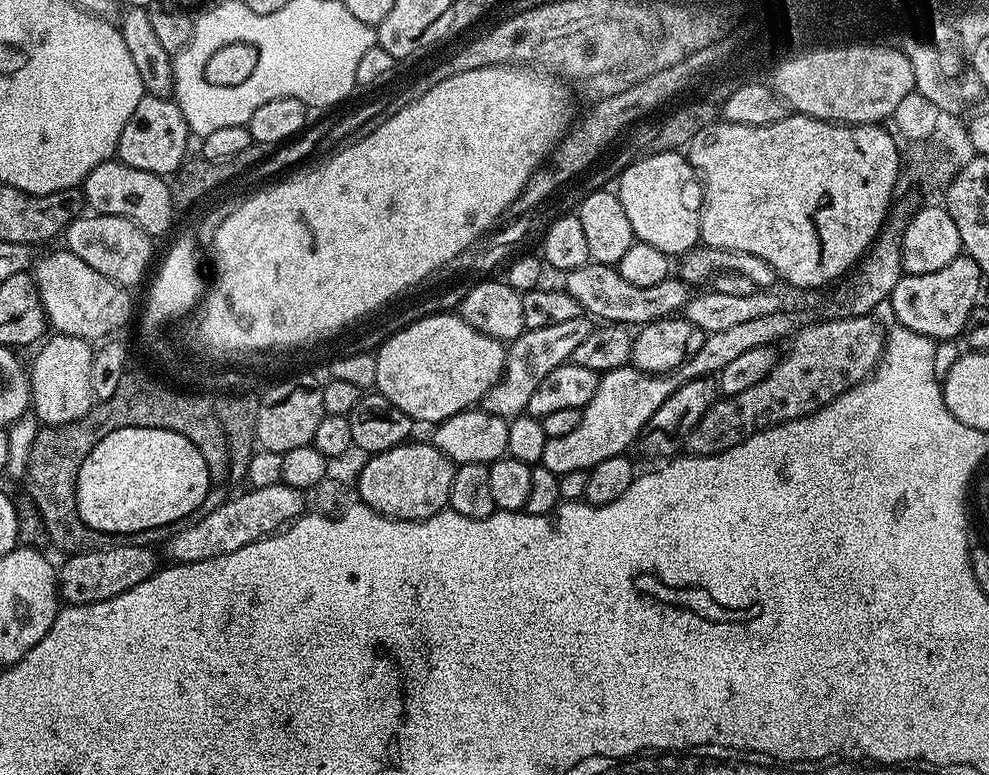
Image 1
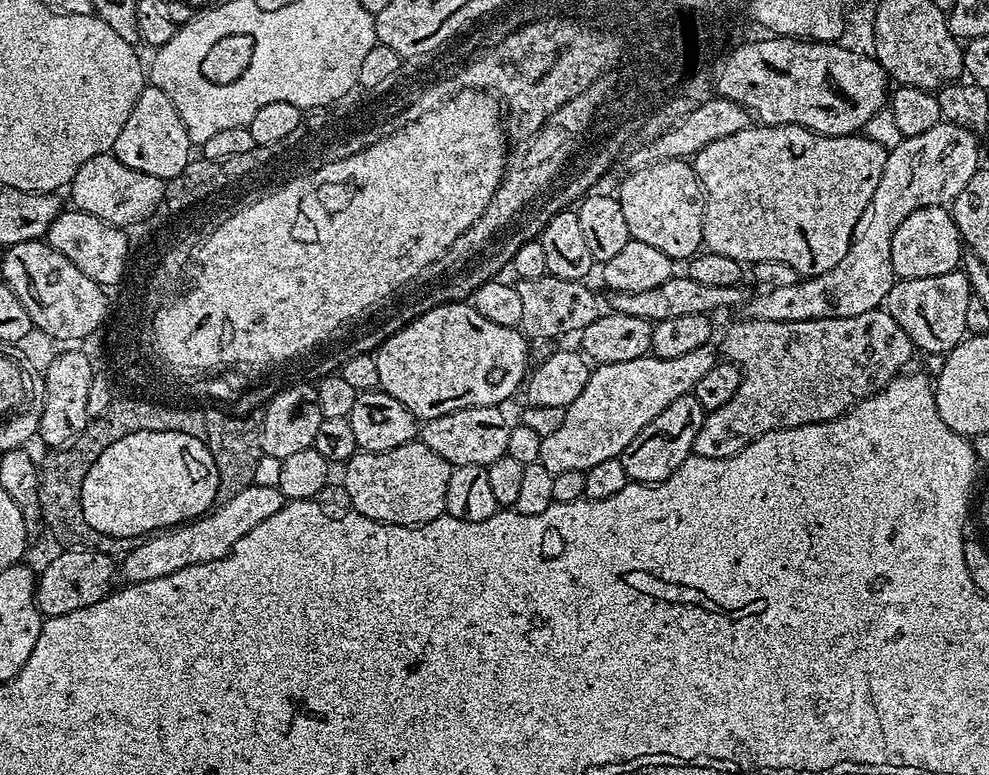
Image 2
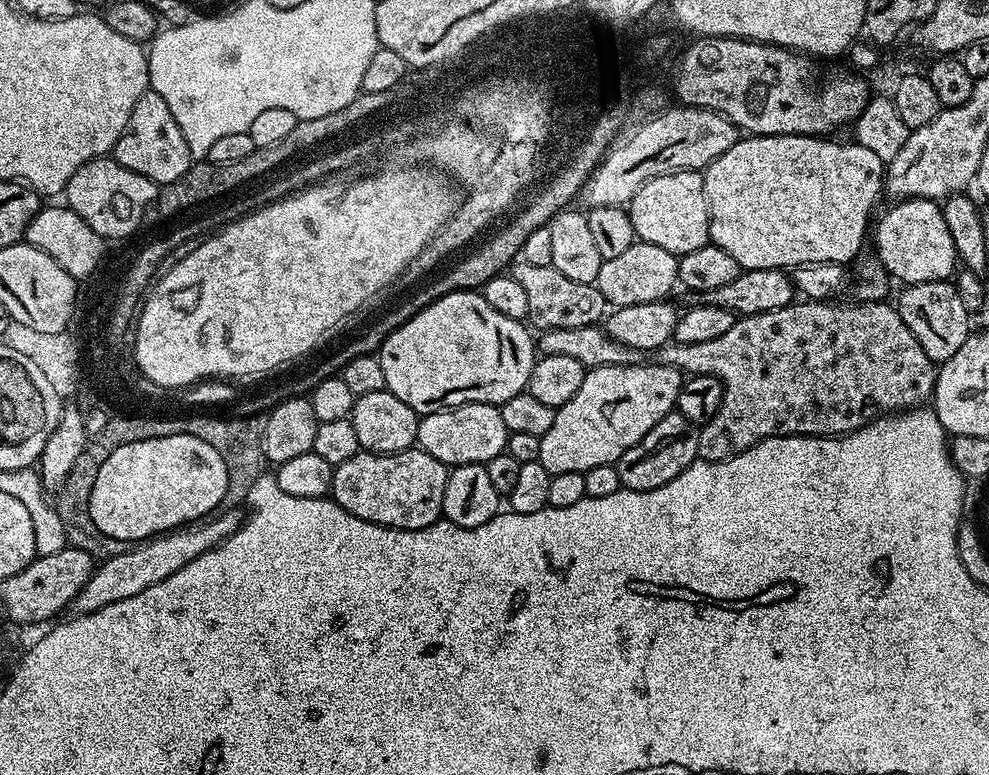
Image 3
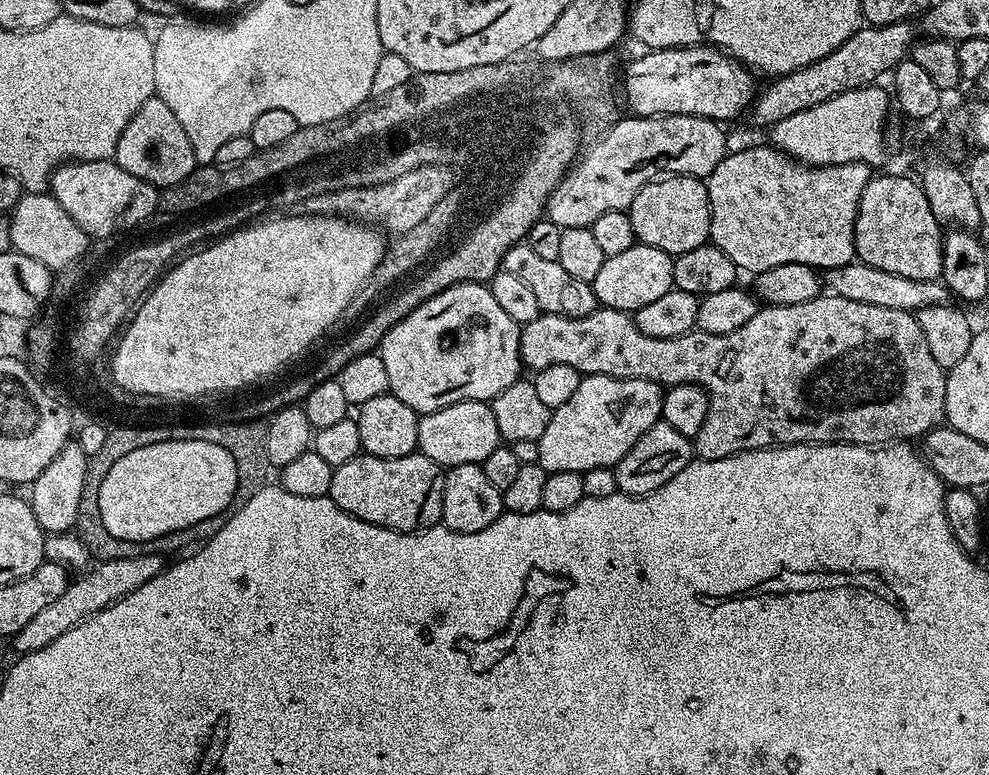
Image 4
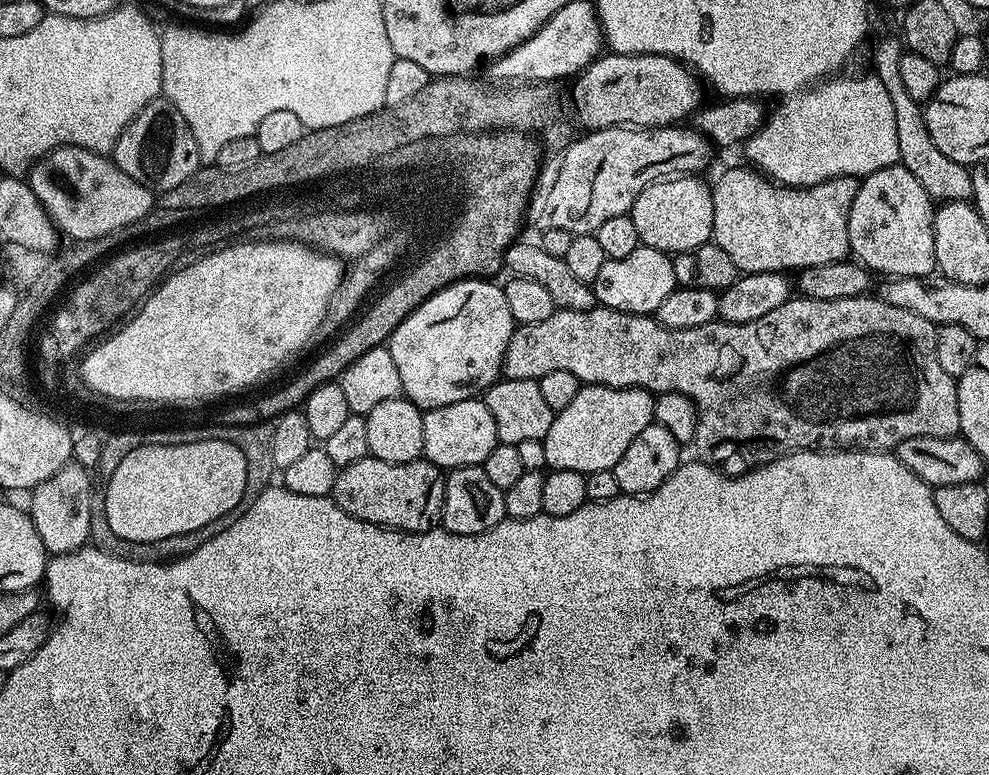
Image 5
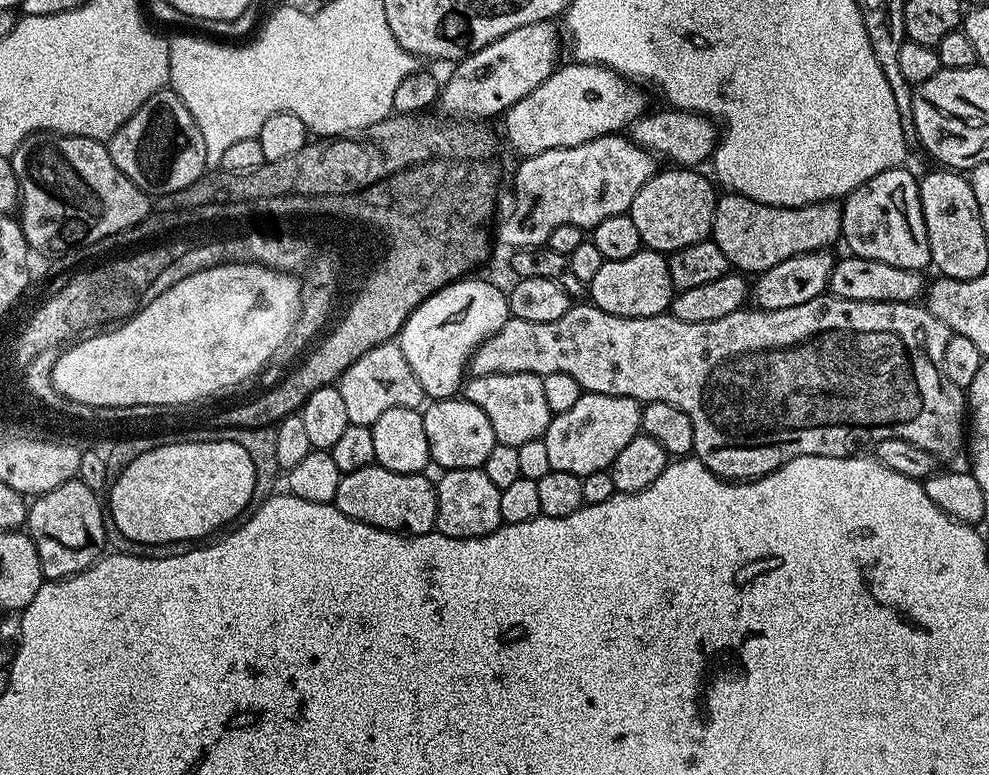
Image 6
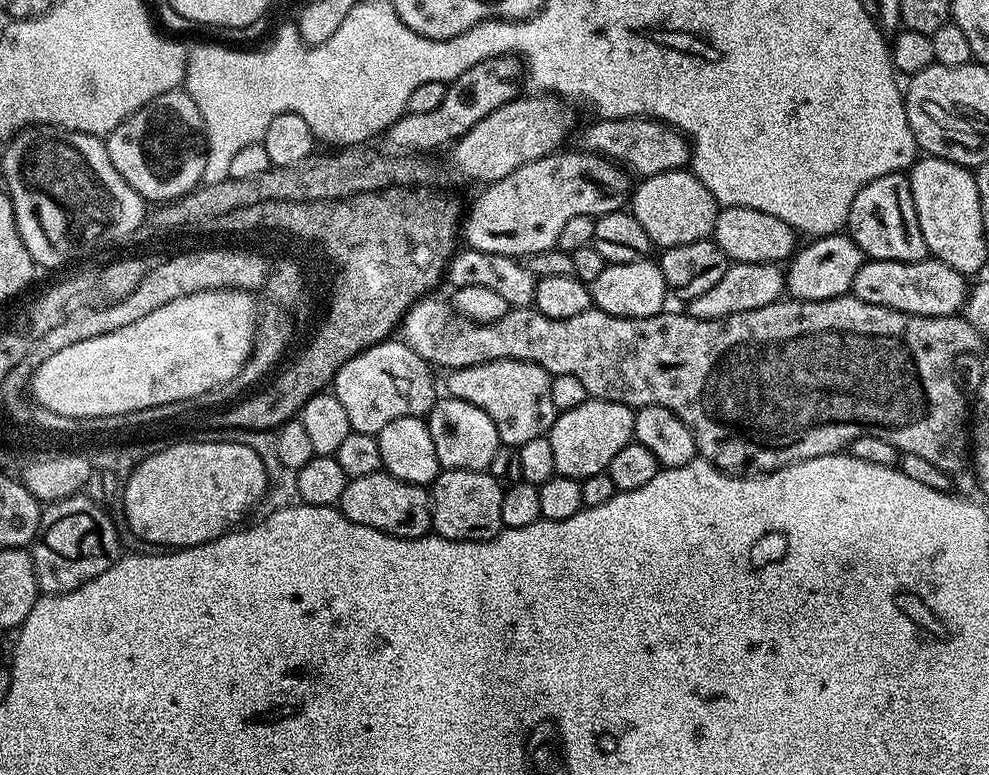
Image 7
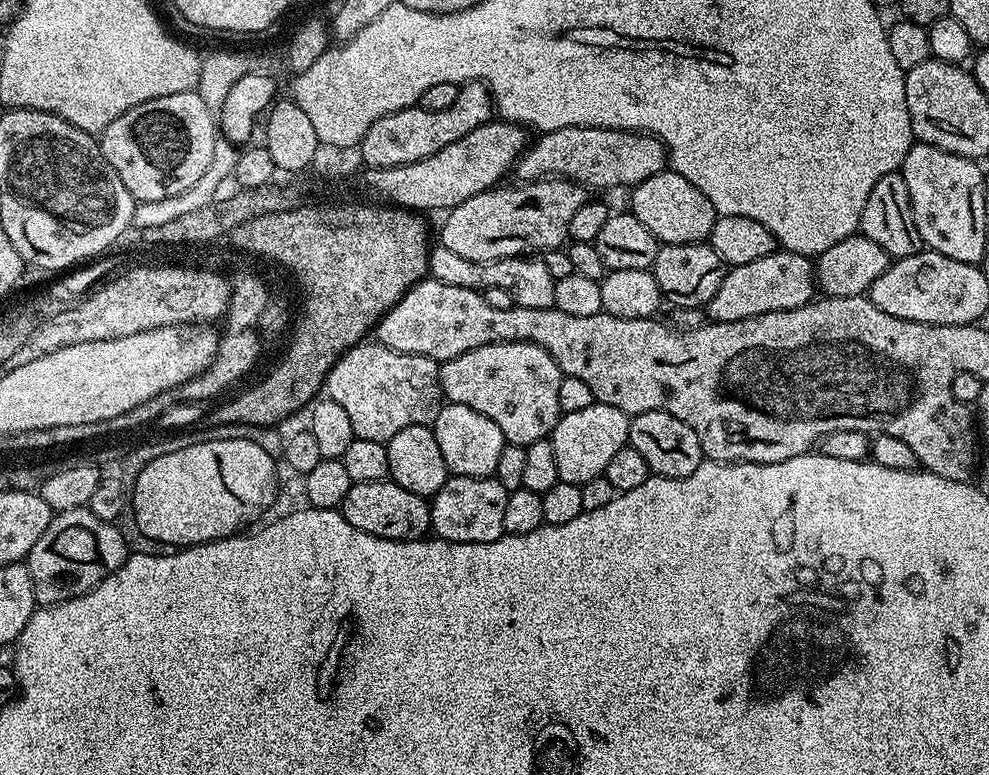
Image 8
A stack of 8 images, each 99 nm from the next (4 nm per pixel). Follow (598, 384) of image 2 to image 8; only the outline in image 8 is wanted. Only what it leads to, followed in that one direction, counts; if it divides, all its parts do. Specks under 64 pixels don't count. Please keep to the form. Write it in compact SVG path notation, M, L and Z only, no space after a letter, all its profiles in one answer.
M593 402L582 410L563 413L550 437L559 480L581 485L590 482L590 478L603 476L610 458L614 458L614 454L628 443L629 419L625 412L618 410L618 406L599 402Z

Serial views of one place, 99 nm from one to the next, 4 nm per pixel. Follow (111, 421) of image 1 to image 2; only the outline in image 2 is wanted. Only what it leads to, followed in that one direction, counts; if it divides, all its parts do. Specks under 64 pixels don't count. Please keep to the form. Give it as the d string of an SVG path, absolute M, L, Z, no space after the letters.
M82 437L73 440L67 448L57 448L49 451L44 464L39 465L40 485L38 497L41 503L41 518L47 535L52 535L60 546L68 548L93 548L95 552L105 552L107 556L116 558L122 550L114 550L114 541L117 537L102 534L86 522L82 514L82 482L86 478L86 470L94 466L93 460L88 460L82 454Z

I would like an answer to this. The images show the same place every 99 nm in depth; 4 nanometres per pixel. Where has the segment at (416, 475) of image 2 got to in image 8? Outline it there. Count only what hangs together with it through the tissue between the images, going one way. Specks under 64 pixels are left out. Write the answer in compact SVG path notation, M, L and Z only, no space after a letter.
M390 478L378 482L353 483L338 510L346 522L350 522L350 526L383 540L418 540L427 537L432 526L429 501L418 494L410 494L410 490L398 486Z

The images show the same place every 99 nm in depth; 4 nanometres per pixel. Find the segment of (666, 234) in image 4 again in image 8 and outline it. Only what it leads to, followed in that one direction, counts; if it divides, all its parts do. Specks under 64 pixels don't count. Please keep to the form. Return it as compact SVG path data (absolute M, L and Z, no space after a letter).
M665 170L654 174L654 178L646 178L646 182L631 189L632 215L654 234L660 244L698 244L707 241L712 234L712 227L716 225L718 213L714 206L710 206L710 198L682 178L682 174Z

